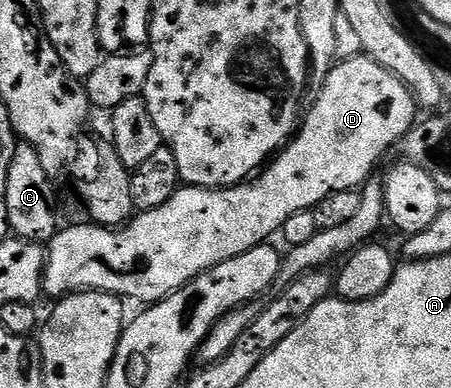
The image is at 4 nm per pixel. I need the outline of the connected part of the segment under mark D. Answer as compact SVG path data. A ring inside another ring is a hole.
M365 56L342 58L334 65L311 106L314 107L307 114L305 111L290 141L253 180L224 186L221 190L183 185L160 208L135 213L126 225L117 228L63 225L45 247L42 294L57 300L80 290L103 290L123 300L135 298L141 304L162 302L205 270L263 245L273 234L275 237L292 212L313 210L317 202L332 192L361 187L373 175L370 173L374 165L401 143L416 122L416 103L410 90L379 62Z

